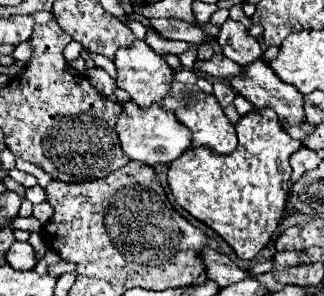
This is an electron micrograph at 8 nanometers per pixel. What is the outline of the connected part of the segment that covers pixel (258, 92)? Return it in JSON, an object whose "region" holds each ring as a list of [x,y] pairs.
{"region":[[[252,62],[246,68],[246,74],[230,78],[230,84],[254,108],[272,108],[284,124],[302,126],[306,122],[302,108],[304,96],[298,92],[298,88],[278,80],[266,62]]]}

